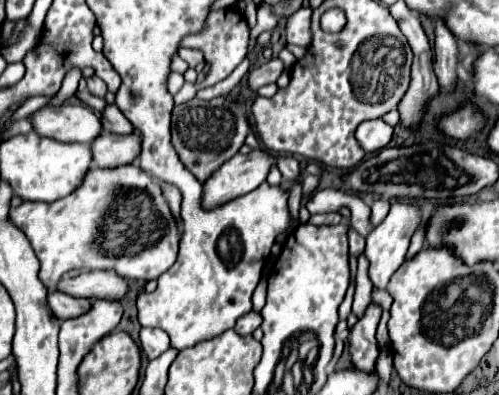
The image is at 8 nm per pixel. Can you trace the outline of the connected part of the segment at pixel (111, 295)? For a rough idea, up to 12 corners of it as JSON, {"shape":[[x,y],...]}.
{"shape":[[109,270],[61,278],[55,290],[81,298],[121,300],[127,282]]}

